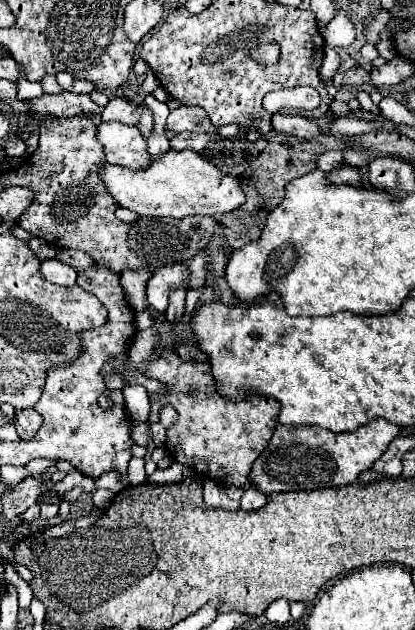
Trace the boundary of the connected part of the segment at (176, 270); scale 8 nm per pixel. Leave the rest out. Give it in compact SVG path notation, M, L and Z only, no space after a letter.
M184 264L174 266L162 266L154 270L152 278L148 280L148 308L154 312L154 316L162 314L168 306L168 294L174 288L186 288L188 270Z

